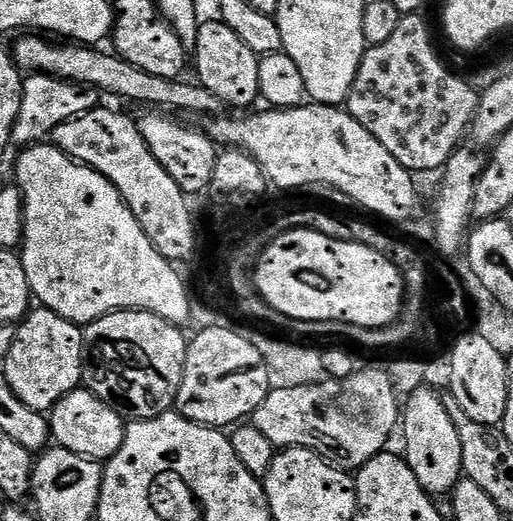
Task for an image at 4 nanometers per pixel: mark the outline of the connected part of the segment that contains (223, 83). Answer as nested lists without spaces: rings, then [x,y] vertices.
[[[214,20],[214,22],[203,21],[199,25],[196,48],[192,51],[192,66],[193,69],[194,66],[198,69],[197,81],[204,88],[208,88],[212,96],[219,98],[223,107],[250,106],[254,101],[256,103],[259,101],[258,59],[259,55],[254,54],[252,48],[248,48],[248,44],[244,44],[244,40],[240,40],[240,36],[236,36],[236,32],[228,28],[228,24]]]

